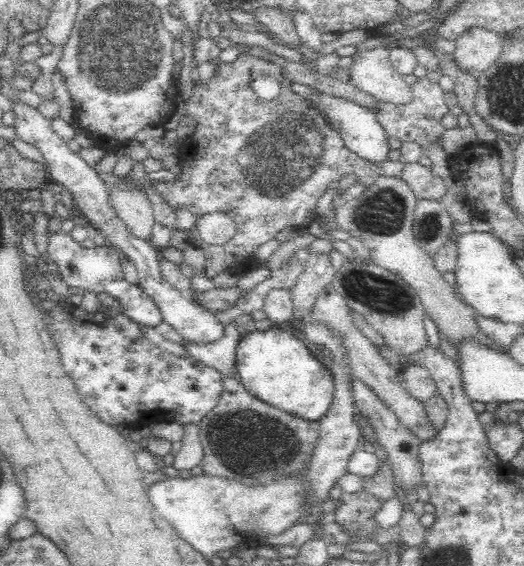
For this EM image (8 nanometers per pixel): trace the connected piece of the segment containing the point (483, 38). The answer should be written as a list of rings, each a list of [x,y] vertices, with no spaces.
[[[476,25],[462,31],[455,39],[453,56],[464,69],[480,71],[493,65],[504,46],[501,34]]]

